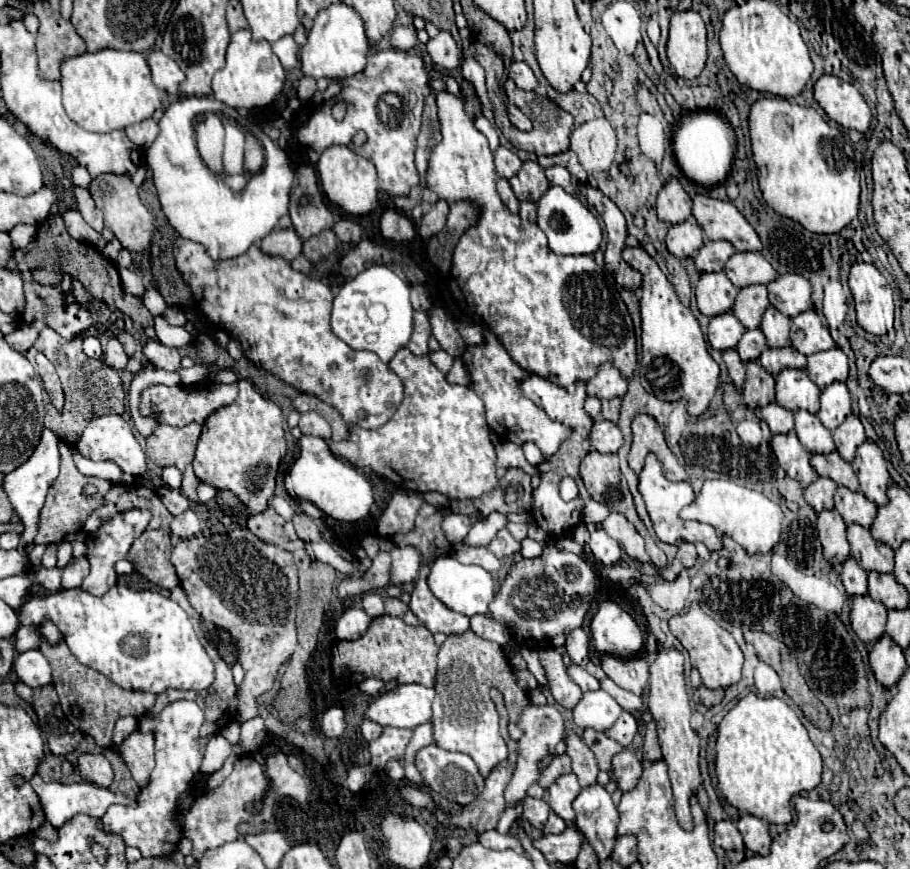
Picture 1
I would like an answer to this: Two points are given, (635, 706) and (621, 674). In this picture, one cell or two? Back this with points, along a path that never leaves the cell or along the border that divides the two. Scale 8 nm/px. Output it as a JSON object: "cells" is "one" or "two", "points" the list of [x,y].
{"cells":"two","points":[[606,676],[610,677],[617,685],[619,685],[619,687],[627,689],[627,691],[632,691],[633,693],[635,693],[635,695],[643,696]]}

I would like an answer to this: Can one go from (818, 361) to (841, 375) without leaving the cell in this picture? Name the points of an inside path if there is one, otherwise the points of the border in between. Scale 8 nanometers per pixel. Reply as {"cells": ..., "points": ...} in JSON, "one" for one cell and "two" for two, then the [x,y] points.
{"cells":"one","points":[[827,373]]}

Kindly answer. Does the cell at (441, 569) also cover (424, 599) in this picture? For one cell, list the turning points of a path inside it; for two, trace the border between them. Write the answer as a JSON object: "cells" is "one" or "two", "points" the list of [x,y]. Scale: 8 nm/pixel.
{"cells":"two","points":[[430,564],[427,585],[431,593],[439,601],[447,605],[449,609],[467,615],[470,618]]}

